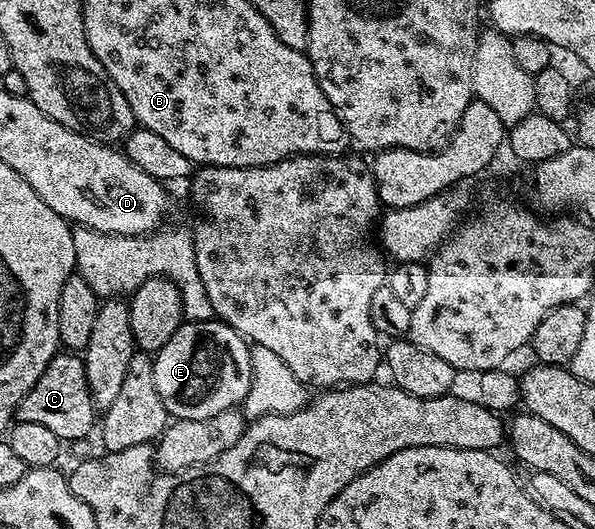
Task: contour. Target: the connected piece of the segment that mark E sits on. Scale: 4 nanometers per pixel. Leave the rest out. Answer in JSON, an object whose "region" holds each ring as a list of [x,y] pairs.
{"region":[[[183,321],[176,332],[172,332],[172,340],[168,340],[168,344],[153,355],[156,392],[160,392],[160,400],[164,400],[167,415],[174,420],[208,420],[208,416],[241,407],[252,384],[250,348],[251,343],[226,322]]]}

